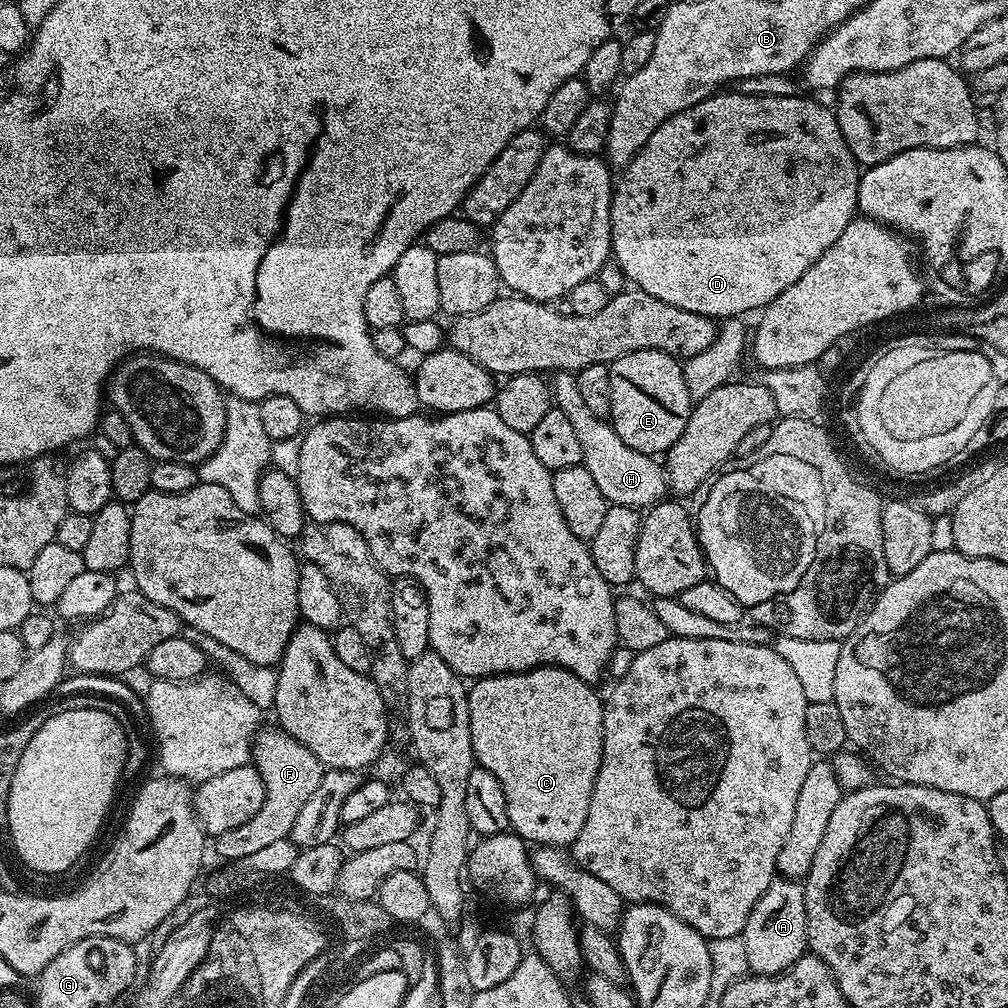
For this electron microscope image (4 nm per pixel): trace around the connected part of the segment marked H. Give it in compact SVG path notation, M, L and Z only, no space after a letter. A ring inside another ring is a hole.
M557 372L554 379L556 384L554 380L551 389L555 407L560 408L562 414L566 414L566 419L570 421L570 426L582 445L583 466L590 470L598 490L602 490L609 505L621 504L627 508L644 510L665 499L670 488L665 465L655 456L647 456L626 446L626 442L618 438L608 420L598 418L598 414L594 414L586 407L575 372Z

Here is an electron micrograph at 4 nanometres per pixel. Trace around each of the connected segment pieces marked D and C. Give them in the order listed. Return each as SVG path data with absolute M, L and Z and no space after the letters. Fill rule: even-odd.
M739 90L721 91L662 122L662 126L646 138L646 146L642 146L627 168L619 173L612 194L612 256L627 279L641 292L654 294L654 298L662 298L662 302L670 302L670 306L678 306L678 310L690 310L713 318L740 318L745 315L743 312L755 313L794 286L794 282L798 282L798 278L802 278L802 274L806 274L806 270L810 270L810 266L842 238L842 230L846 230L858 212L856 199L861 171L861 165L850 154L850 146L846 146L846 138L842 138L842 130L831 107L823 108L818 101L807 100L803 94L774 98L743 96Z
M532 668L529 672L503 672L500 676L481 676L467 689L470 738L473 744L475 763L479 767L490 770L498 782L502 782L502 794L506 794L506 814L508 826L524 841L536 846L571 846L582 834L582 825L586 822L586 814L590 810L590 798L594 794L594 782L598 778L598 770L602 762L602 746L604 745L604 700L596 693L597 689L587 684L582 678L578 678L570 670L565 668Z

